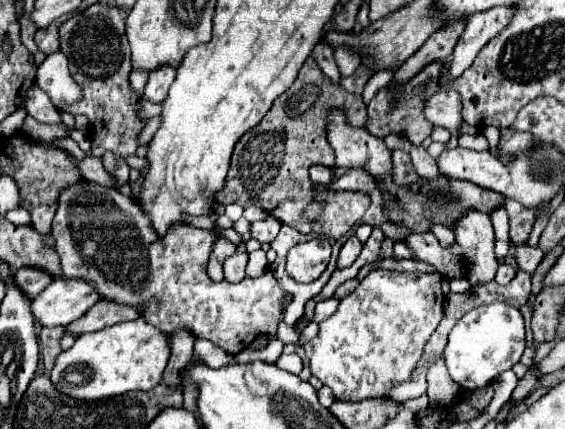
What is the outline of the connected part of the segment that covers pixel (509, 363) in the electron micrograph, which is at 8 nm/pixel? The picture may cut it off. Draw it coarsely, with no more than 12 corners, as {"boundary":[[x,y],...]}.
{"boundary":[[478,306],[458,320],[444,358],[474,392],[520,362],[520,310]]}

